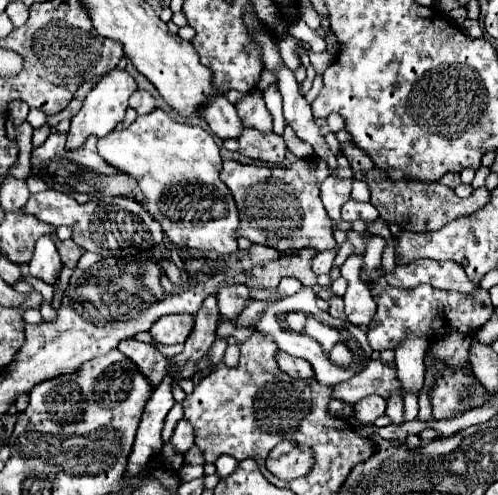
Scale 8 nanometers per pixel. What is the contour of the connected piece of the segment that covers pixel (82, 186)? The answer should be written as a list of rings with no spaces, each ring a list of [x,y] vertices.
[[[53,133],[47,137],[47,141],[33,149],[31,153],[31,163],[33,163],[33,175],[43,179],[49,189],[57,189],[61,193],[71,195],[73,199],[77,199],[79,203],[87,203],[91,199],[103,199],[103,197],[129,197],[135,199],[137,203],[143,203],[143,193],[139,191],[137,183],[121,173],[115,171],[109,163],[103,161],[103,157],[99,157],[97,153],[97,141],[99,137],[89,137],[85,141],[85,145],[77,151],[67,151],[65,149],[65,133]]]

